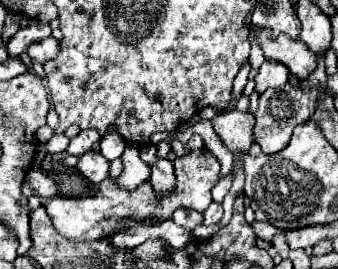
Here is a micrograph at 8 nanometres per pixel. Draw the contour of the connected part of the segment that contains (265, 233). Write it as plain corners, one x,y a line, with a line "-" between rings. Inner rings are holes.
254,222
252,228
254,228
254,232
256,232
262,240
268,240
268,242
270,242
270,238
272,238
274,234
282,232
282,230
274,230
274,226
266,226
264,222

